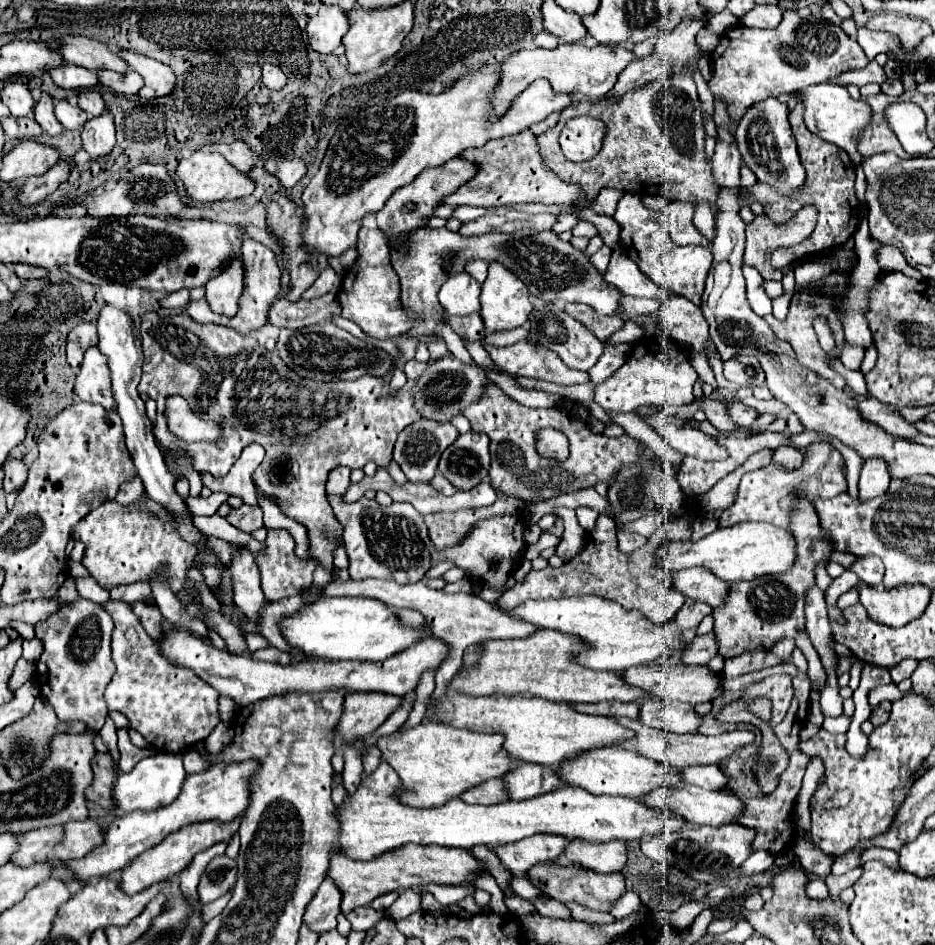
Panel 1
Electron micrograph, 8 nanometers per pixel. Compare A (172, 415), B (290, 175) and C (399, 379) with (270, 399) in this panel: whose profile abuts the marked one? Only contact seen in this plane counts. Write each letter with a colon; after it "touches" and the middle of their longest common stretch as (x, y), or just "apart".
A: touches (200, 417)
B: apart
C: touches (396, 392)

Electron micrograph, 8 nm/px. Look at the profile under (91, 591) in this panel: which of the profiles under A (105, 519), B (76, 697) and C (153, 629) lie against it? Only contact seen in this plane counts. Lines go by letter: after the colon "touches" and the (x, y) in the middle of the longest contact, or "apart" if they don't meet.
A: touches (98, 583)
B: touches (79, 595)
C: apart

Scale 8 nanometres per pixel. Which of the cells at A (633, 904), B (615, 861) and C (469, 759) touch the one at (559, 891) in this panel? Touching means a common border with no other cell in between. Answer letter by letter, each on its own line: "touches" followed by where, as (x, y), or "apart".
A: touches (618, 900)
B: touches (585, 869)
C: apart

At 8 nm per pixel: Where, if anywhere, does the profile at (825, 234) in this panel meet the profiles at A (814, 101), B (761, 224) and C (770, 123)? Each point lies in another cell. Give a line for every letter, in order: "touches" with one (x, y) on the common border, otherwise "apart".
A: touches (823, 139)
B: touches (787, 221)
C: touches (800, 163)

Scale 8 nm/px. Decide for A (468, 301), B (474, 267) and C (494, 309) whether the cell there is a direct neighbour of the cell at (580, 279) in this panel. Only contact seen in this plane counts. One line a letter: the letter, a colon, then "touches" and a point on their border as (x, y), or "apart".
A: touches (438, 292)
B: touches (475, 259)
C: touches (513, 274)

